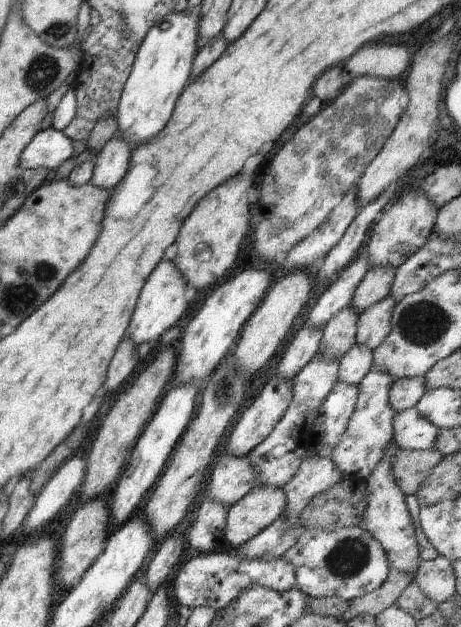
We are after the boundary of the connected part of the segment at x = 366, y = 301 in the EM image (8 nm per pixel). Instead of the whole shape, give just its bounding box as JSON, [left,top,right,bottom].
[351,267,397,314]

